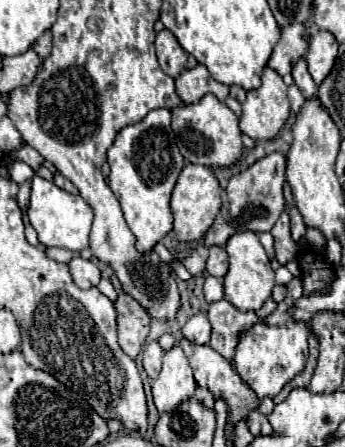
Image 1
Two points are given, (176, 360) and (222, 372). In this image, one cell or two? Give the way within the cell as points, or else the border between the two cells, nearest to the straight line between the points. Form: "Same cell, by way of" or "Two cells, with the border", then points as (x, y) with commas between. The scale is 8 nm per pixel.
Two cells, with the border (177, 344), (180, 344), (188, 358), (197, 386)

